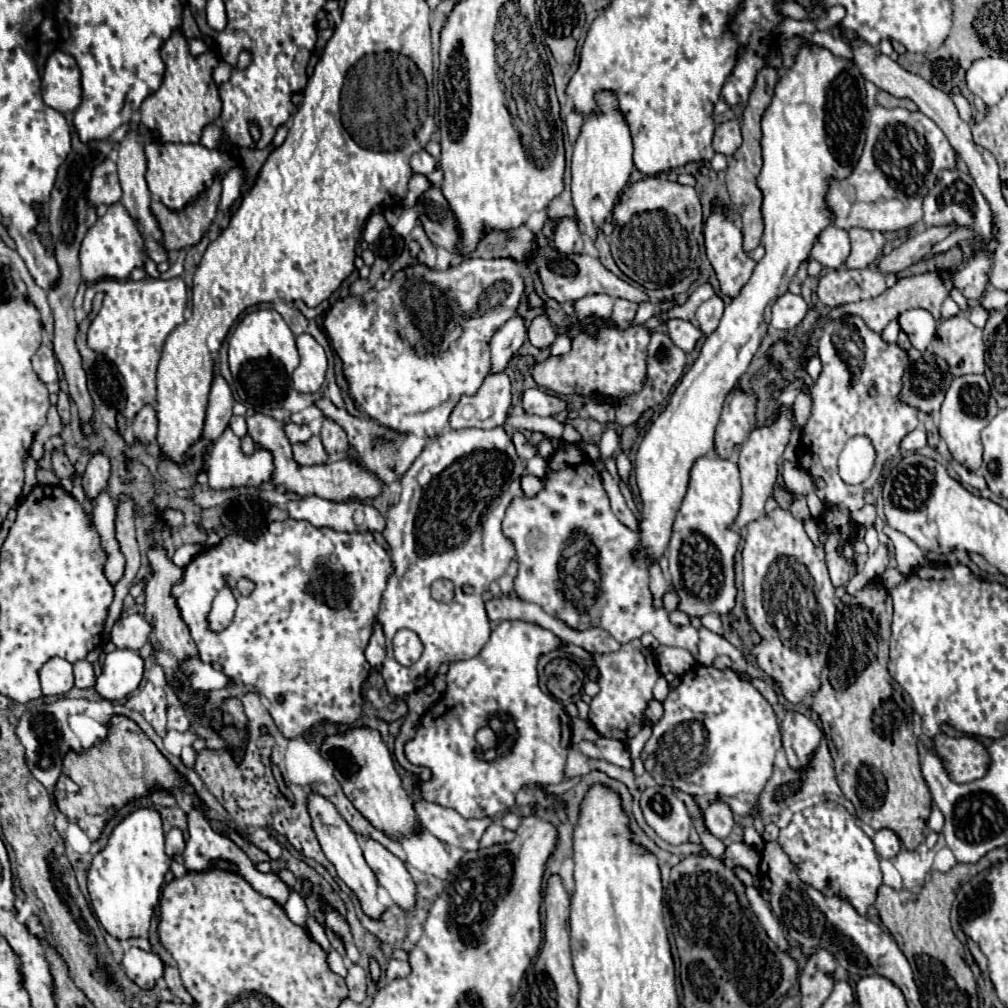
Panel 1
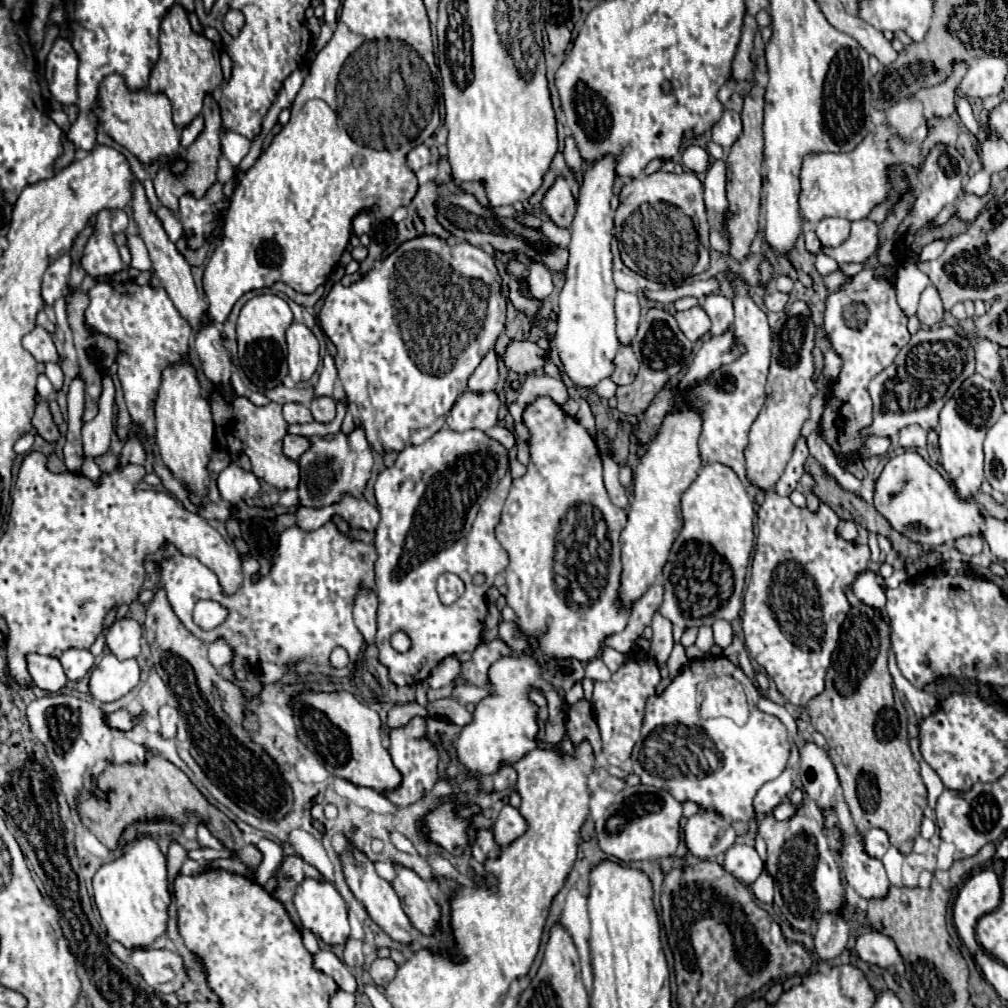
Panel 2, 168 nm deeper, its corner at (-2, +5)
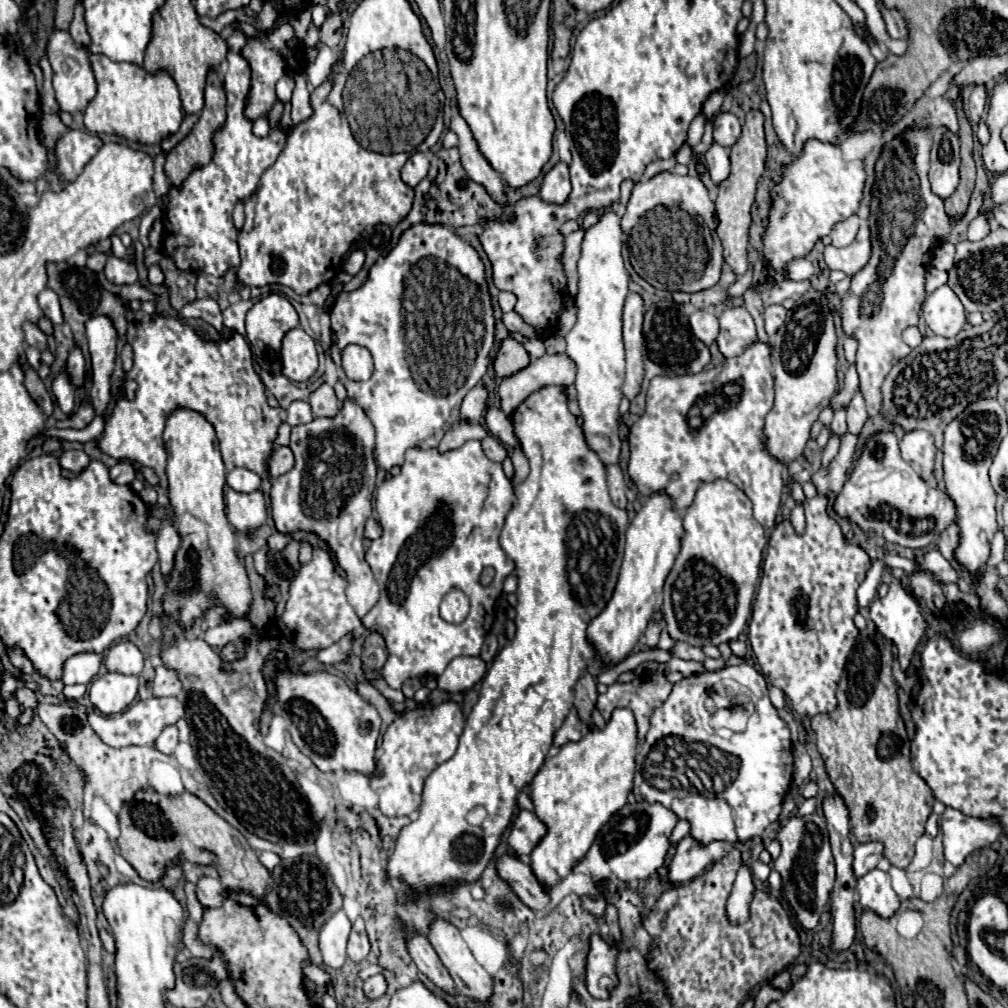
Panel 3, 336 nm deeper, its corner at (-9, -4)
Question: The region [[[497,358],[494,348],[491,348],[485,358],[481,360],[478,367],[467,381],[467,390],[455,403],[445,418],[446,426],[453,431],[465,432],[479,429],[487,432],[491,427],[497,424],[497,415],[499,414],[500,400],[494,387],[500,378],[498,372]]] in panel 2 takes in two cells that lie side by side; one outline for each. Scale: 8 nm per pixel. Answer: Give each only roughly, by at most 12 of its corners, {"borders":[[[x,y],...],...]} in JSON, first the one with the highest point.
{"borders":[[[494,348],[469,377],[467,390],[486,393],[500,378]],[[466,390],[445,418],[453,431],[497,424],[495,390]]]}

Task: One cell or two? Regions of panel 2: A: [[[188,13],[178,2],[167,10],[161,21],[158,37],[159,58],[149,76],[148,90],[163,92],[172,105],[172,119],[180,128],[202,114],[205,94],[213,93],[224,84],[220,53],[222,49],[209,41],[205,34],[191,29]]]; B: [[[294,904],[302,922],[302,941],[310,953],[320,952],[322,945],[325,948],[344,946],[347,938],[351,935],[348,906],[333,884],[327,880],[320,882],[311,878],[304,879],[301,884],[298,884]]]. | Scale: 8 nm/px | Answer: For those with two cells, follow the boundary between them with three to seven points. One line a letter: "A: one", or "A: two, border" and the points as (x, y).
A: one
B: two, border (302, 928), (307, 928), (321, 945)

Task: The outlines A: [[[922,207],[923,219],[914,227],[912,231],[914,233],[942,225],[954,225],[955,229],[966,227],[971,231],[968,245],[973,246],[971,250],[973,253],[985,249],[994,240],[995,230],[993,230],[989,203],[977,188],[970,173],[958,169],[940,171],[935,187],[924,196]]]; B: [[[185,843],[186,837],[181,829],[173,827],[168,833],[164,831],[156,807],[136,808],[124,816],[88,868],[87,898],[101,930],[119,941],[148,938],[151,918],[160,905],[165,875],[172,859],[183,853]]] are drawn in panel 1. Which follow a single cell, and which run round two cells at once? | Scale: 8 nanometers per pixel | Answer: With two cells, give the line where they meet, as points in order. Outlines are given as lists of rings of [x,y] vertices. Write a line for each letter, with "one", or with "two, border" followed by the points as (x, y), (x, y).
A: one
B: two, border (166, 833), (164, 836), (164, 852), (171, 859)

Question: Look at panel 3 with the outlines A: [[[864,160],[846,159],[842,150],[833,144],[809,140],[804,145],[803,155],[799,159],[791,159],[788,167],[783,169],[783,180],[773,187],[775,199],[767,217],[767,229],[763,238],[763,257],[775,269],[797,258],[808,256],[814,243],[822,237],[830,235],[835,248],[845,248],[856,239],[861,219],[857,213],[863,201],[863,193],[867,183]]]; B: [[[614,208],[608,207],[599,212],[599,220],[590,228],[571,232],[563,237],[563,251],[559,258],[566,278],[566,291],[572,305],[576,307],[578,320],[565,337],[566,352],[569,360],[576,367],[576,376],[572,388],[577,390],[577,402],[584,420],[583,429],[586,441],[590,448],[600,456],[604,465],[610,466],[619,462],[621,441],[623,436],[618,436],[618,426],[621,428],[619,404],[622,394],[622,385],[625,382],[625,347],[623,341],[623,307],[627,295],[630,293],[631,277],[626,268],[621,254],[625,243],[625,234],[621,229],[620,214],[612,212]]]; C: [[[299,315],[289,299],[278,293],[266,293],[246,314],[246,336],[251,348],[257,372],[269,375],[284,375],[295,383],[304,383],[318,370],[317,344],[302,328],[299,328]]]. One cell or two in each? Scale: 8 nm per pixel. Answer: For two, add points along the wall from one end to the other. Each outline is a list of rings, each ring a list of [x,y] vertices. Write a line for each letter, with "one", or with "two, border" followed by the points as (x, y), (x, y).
A: two, border (856, 215), (850, 215), (839, 221), (829, 231), (830, 234)
B: two, border (584, 229), (580, 241), (579, 257), (576, 263), (577, 288), (571, 299)
C: two, border (298, 327), (293, 327), (282, 338), (281, 374)

